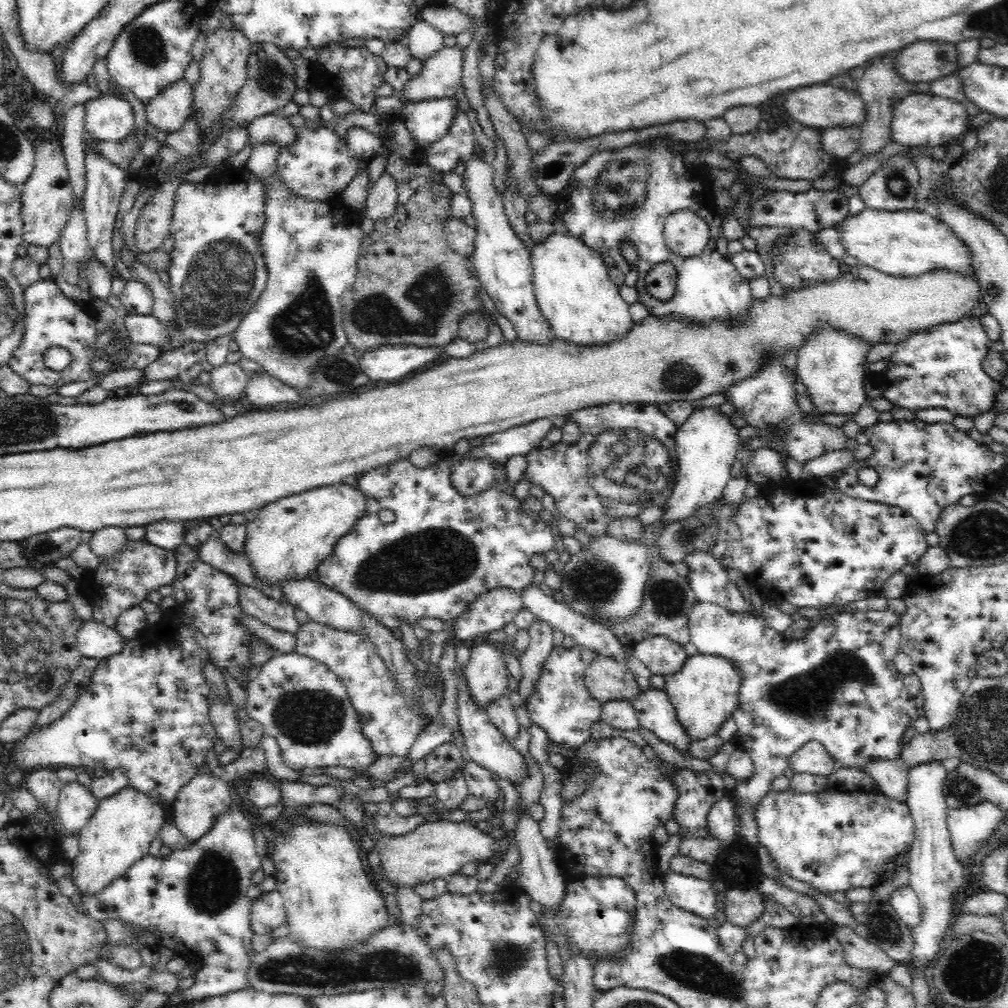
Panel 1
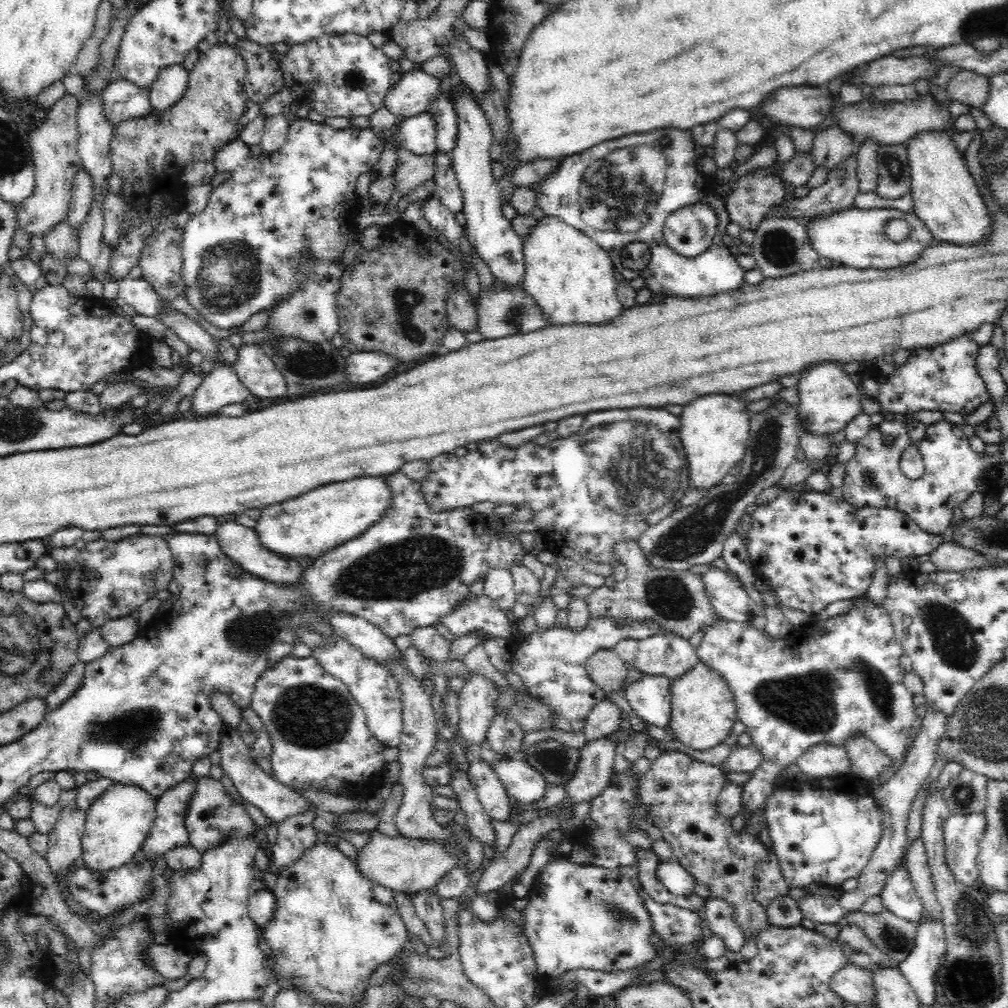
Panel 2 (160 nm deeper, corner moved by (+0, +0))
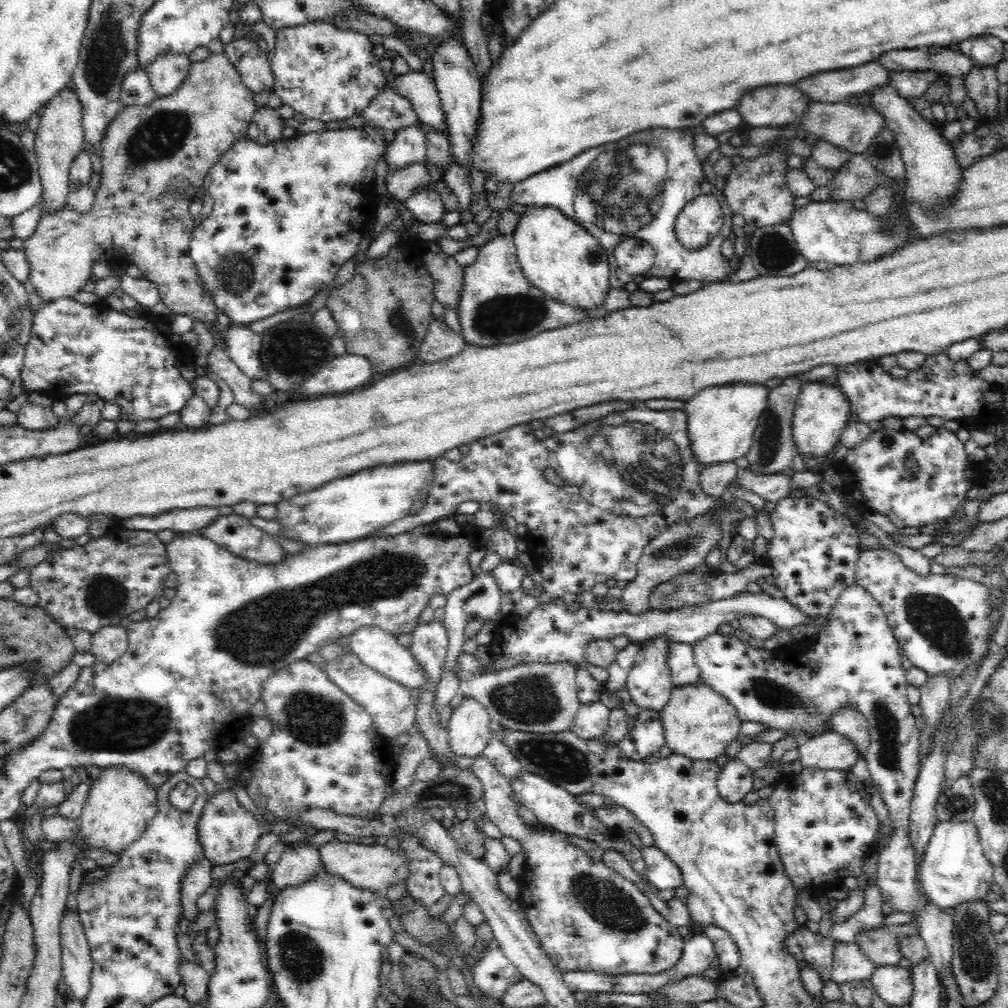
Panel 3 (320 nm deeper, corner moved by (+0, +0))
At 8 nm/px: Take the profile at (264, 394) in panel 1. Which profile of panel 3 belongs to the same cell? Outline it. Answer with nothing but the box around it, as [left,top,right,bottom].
[224,322,266,380]

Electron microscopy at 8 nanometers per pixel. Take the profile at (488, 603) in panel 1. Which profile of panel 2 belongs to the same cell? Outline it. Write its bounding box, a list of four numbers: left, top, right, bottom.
[484,568,517,610]

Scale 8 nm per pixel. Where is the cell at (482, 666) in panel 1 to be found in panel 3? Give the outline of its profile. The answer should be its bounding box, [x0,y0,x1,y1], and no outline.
[446,696,492,758]

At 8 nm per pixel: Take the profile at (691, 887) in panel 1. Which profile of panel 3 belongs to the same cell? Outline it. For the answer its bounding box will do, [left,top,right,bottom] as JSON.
[641,847,682,890]

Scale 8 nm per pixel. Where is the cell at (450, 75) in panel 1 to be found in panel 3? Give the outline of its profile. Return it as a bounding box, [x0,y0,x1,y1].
[358,89,417,133]

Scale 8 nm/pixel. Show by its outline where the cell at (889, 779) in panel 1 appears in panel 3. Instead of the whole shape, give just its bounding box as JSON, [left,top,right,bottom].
[831,706,868,755]

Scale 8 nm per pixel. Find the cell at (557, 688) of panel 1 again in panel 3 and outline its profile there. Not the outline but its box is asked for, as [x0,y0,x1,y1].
[452,590,827,704]

